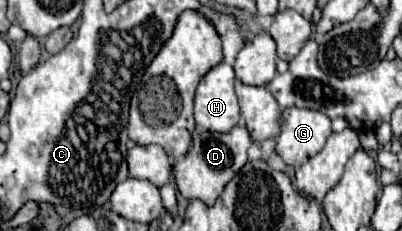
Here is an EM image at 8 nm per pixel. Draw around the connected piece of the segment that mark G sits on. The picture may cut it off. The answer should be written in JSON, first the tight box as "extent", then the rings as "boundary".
{"extent":[275,108,331,168],"boundary":[[[287,108],[281,116],[281,132],[275,138],[275,152],[293,168],[315,156],[331,134],[331,120],[317,110]]]}

